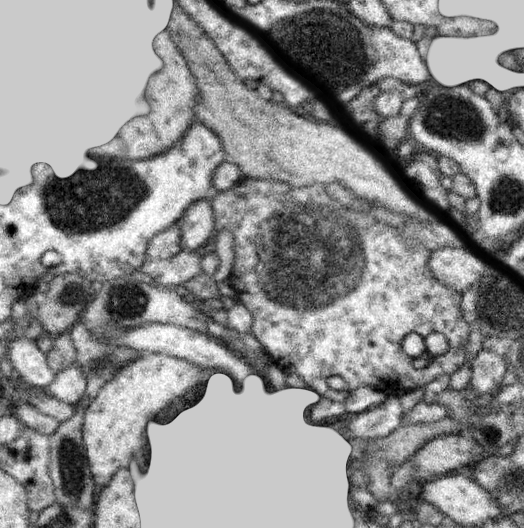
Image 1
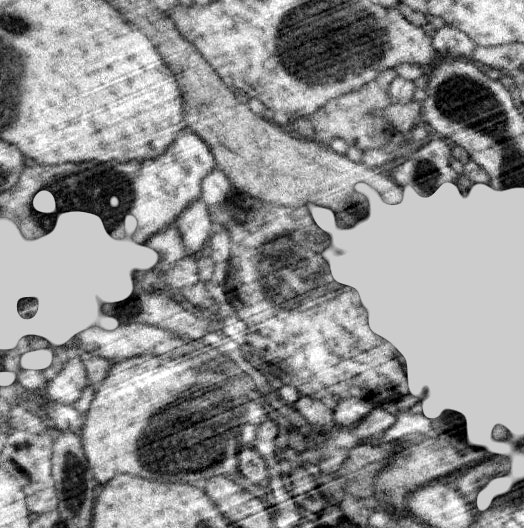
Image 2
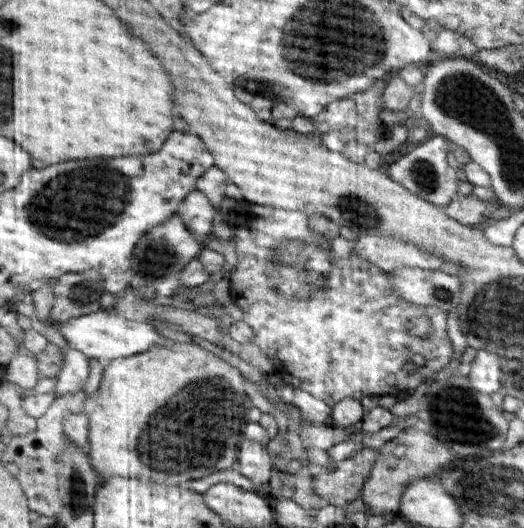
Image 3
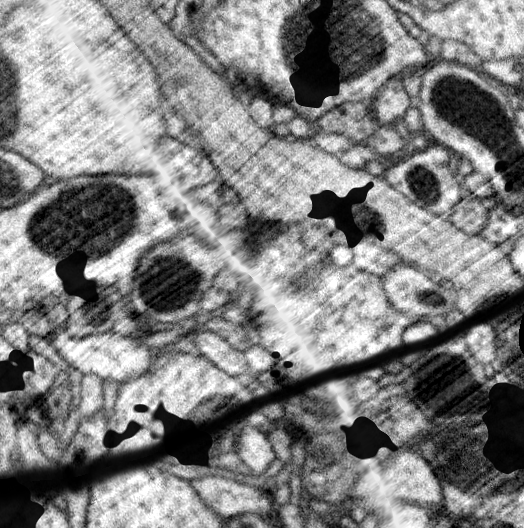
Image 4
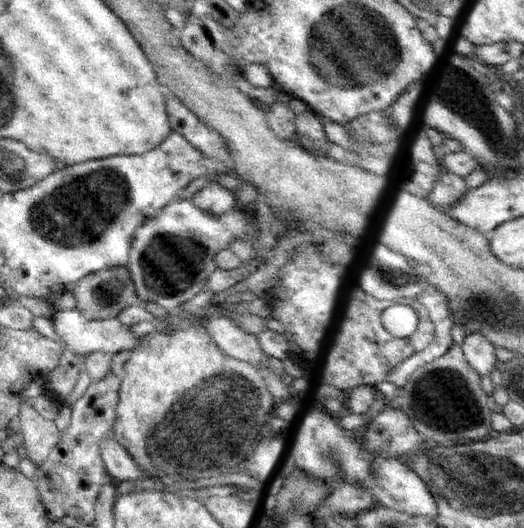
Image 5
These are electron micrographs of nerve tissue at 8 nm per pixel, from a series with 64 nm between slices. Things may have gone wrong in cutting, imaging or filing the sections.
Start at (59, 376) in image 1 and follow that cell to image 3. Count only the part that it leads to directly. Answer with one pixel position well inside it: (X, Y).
(76, 369)

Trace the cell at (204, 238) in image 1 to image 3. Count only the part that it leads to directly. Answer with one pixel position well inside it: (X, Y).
(196, 213)

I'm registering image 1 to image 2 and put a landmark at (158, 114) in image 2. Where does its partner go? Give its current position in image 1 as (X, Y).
(167, 103)

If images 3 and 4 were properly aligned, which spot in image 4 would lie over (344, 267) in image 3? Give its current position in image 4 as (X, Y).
(344, 274)

